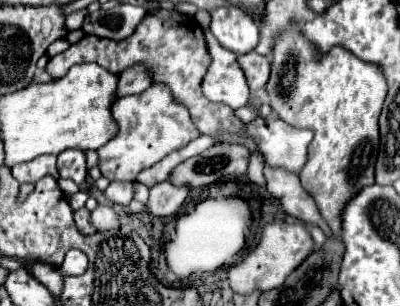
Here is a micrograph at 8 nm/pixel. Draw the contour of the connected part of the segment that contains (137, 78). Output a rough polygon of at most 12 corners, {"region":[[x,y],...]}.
{"region":[[134,64],[120,72],[118,96],[140,94],[150,84],[150,68]]}

